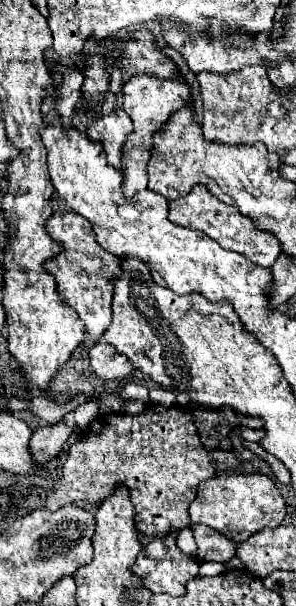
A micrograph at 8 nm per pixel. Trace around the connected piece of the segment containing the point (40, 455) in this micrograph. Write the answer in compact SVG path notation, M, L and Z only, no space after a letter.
M63 421L55 423L55 425L39 427L31 437L31 453L33 453L35 461L45 463L45 461L53 459L63 449L63 443L67 441L67 437L71 433L73 431Z

